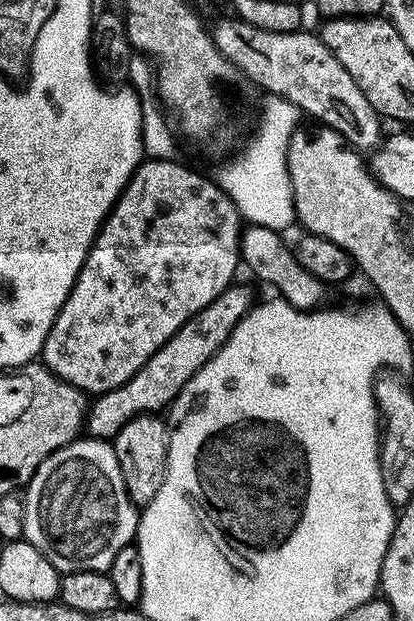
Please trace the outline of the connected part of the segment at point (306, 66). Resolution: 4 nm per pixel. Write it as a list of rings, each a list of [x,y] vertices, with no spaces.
[[[238,16],[223,18],[210,27],[211,39],[225,57],[260,91],[289,100],[308,119],[335,130],[348,146],[370,152],[384,137],[381,116],[357,88],[357,80],[341,68],[341,60],[329,52],[318,33],[306,34],[303,28],[293,31],[269,31],[244,22]]]

